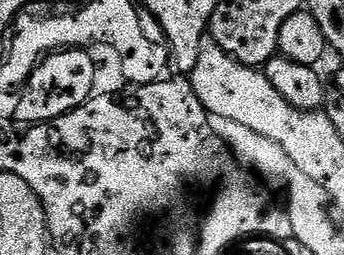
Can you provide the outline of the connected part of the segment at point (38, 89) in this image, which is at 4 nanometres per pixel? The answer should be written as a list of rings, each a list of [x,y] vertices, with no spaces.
[[[93,39],[93,45],[83,41],[83,43],[61,43],[49,49],[41,49],[41,53],[37,55],[37,59],[33,59],[27,71],[27,75],[33,75],[33,79],[27,77],[31,81],[31,125],[36,125],[38,128],[42,128],[44,123],[57,125],[62,116],[68,112],[77,111],[80,107],[86,108],[95,99],[111,95],[115,95],[119,103],[134,105],[142,89],[152,89],[153,83],[171,79],[171,71],[165,71],[159,65],[157,65],[157,79],[151,75],[151,57],[141,57],[141,69],[127,69],[119,49],[115,49],[113,55],[115,59],[101,61],[99,55],[93,55],[95,45],[101,45],[105,49],[107,45],[113,43]]]

